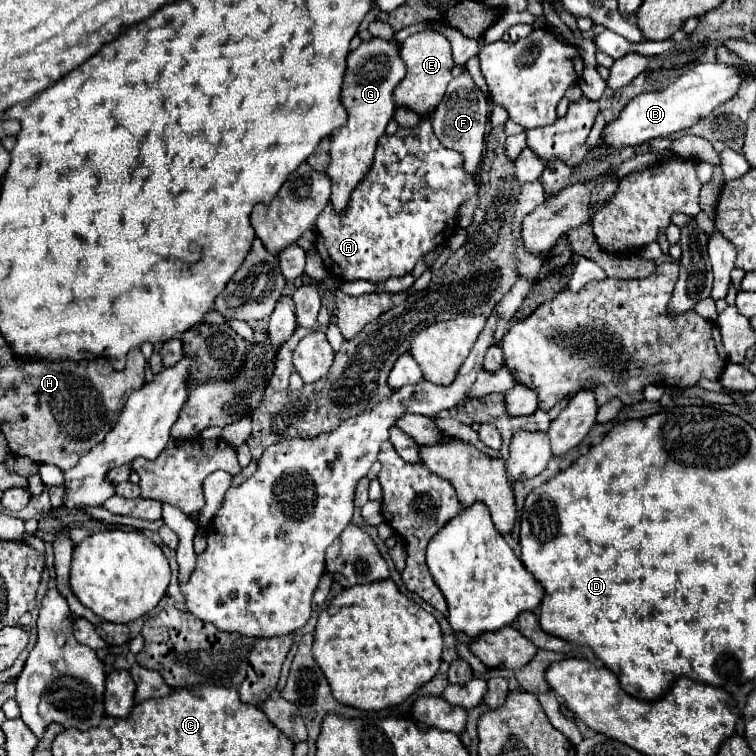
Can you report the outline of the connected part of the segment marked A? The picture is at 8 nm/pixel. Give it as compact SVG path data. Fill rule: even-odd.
M434 113L420 115L416 127L398 127L394 135L382 137L378 141L374 163L362 183L352 191L348 207L338 213L332 203L328 203L318 215L316 249L332 275L342 277L344 281L364 279L370 283L382 283L388 277L402 277L414 269L418 259L454 235L460 205L476 195L480 185L474 175L464 171L464 157L458 151L442 147L440 139L436 139L436 133L432 131L432 115Z

